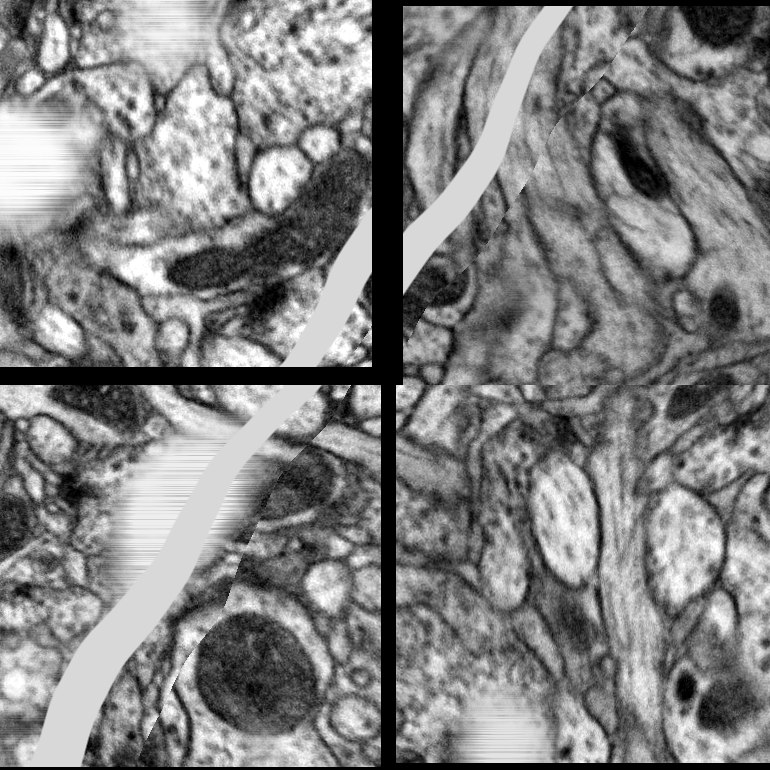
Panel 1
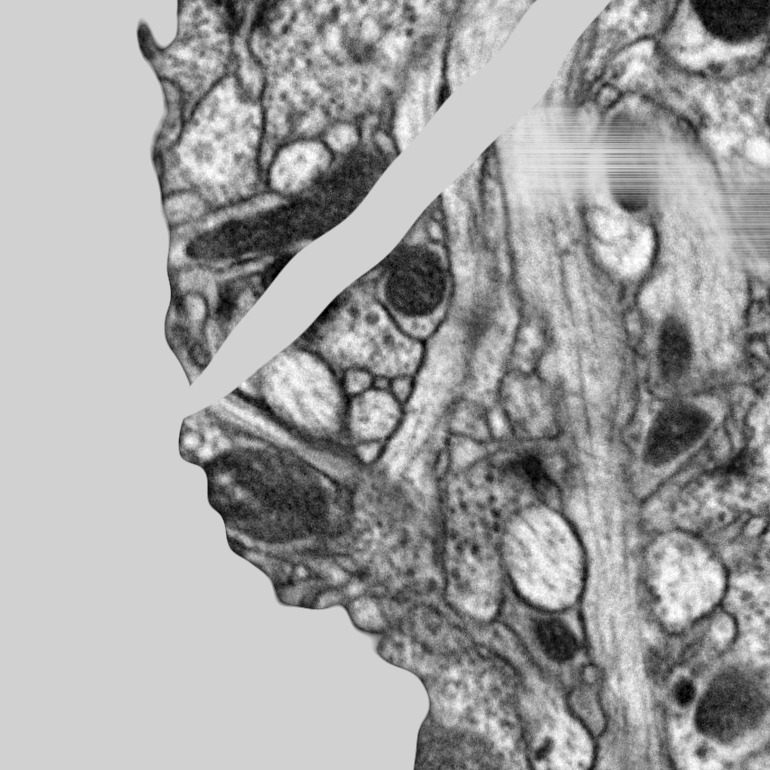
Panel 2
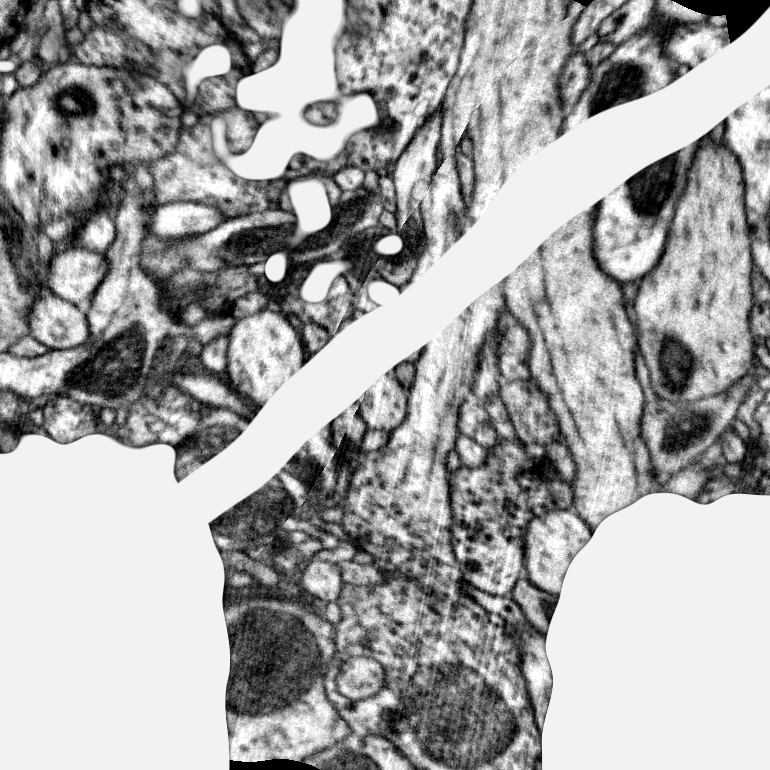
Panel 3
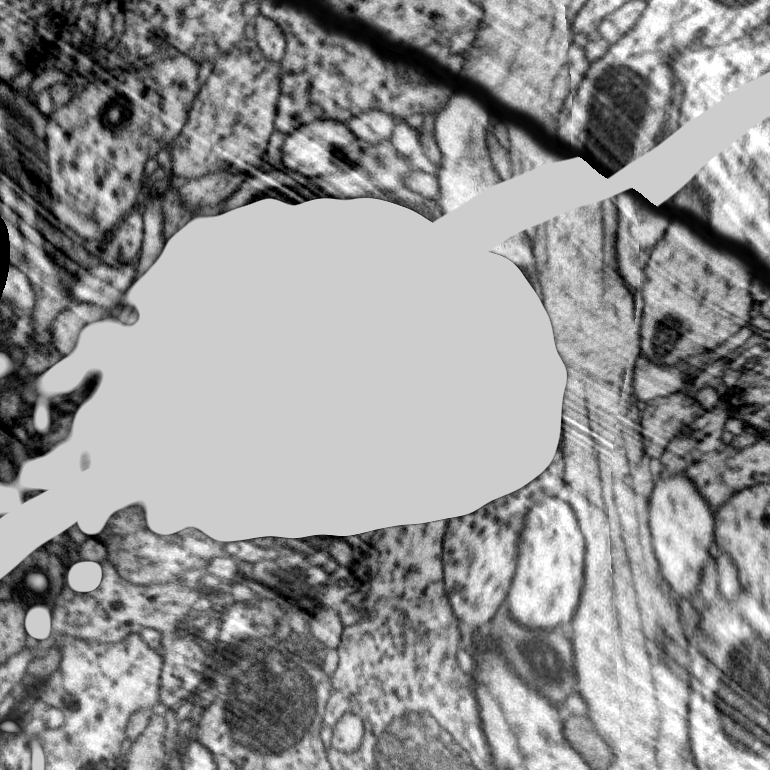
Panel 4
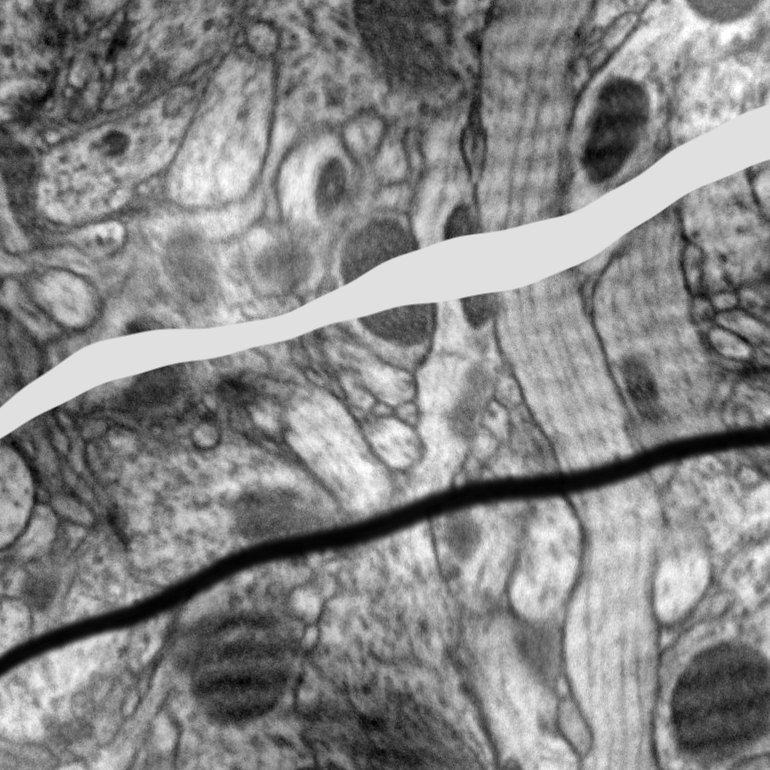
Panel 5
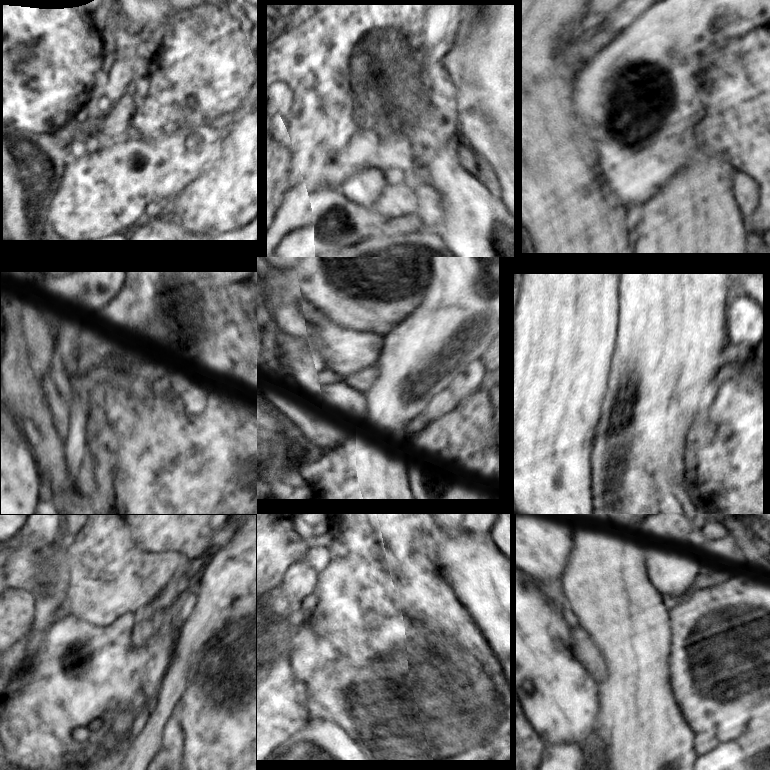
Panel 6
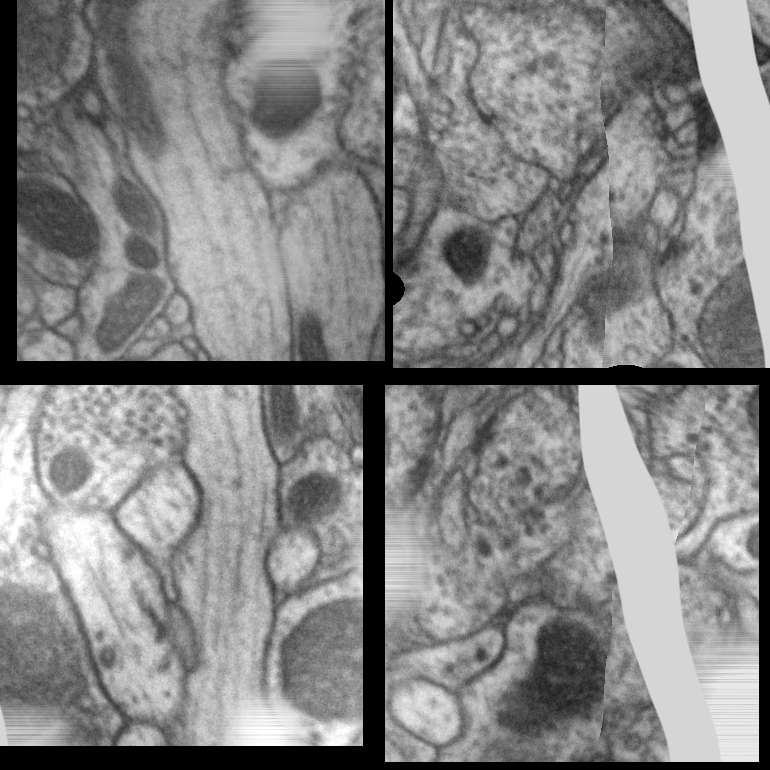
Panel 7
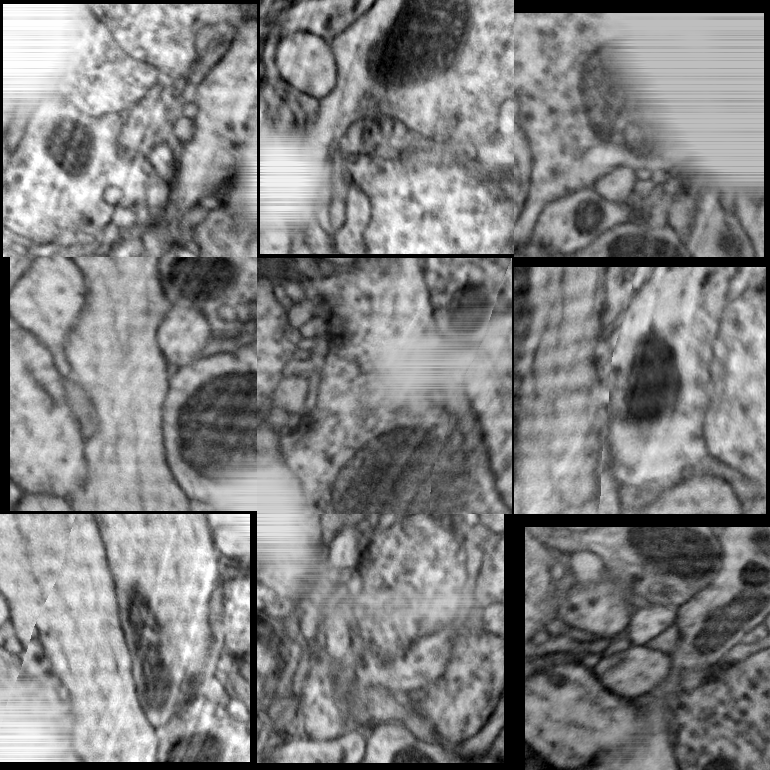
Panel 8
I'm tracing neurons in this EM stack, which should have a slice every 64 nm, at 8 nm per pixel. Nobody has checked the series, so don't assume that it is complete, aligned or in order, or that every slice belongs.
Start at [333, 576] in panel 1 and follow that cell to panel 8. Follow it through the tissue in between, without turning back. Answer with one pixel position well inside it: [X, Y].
[291, 395]

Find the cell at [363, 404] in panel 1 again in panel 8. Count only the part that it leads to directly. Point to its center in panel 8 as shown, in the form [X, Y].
[642, 673]

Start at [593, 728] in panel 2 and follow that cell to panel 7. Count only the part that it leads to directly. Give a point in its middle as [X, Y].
[178, 627]

